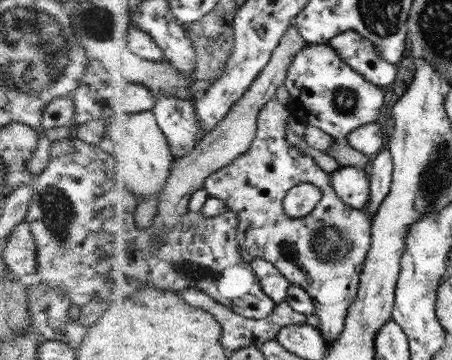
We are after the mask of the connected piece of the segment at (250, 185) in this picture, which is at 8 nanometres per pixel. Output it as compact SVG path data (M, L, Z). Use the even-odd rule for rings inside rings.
M273 99L262 108L258 120L258 135L252 147L243 156L218 170L206 180L207 190L216 198L223 199L231 210L235 210L241 226L239 226L239 241L244 249L252 255L273 262L288 277L293 285L299 285L309 291L318 306L318 318L321 320L321 330L326 340L339 340L346 329L350 308L358 301L363 262L371 249L373 235L367 214L343 202L338 190L332 185L332 174L326 172L317 164L317 160L303 152L301 148L293 146L287 140L287 128L294 118L288 105ZM311 183L324 190L323 200L310 216L293 218L285 210L285 199L295 186Z

